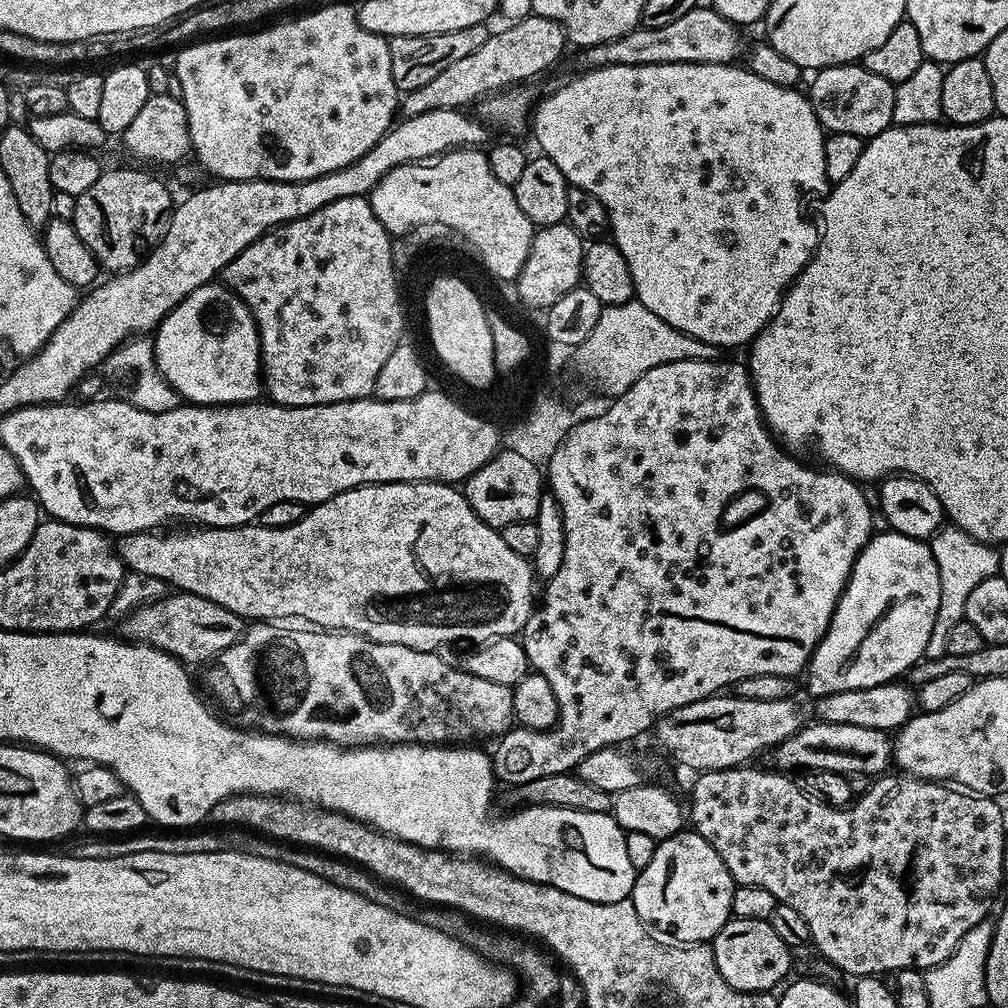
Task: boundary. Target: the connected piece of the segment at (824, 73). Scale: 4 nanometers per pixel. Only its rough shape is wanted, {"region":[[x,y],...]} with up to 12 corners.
{"region":[[863,63],[810,80],[828,132],[871,138],[893,127],[896,85]]}

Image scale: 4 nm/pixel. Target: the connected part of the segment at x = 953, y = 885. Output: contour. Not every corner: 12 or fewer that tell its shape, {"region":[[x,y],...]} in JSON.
{"region":[[702,772],[690,824],[841,973],[946,962],[1004,880],[990,796],[833,808]]}

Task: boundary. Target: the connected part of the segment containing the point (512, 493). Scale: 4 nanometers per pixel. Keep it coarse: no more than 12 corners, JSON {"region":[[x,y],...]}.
{"region":[[501,450],[462,491],[499,530],[535,520],[541,465]]}

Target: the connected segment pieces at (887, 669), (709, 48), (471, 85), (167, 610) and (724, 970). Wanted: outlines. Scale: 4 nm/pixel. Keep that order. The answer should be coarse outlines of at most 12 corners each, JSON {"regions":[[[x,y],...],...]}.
{"regions":[[[891,530],[858,554],[808,659],[813,697],[925,659],[942,581]],[[711,6],[583,49],[588,68],[730,64],[740,32]],[[529,14],[493,31],[399,115],[464,110],[559,62],[566,33]],[[176,590],[134,609],[123,639],[185,666],[240,640],[238,614]],[[730,918],[710,943],[739,992],[772,992],[792,968],[766,920]]]}

